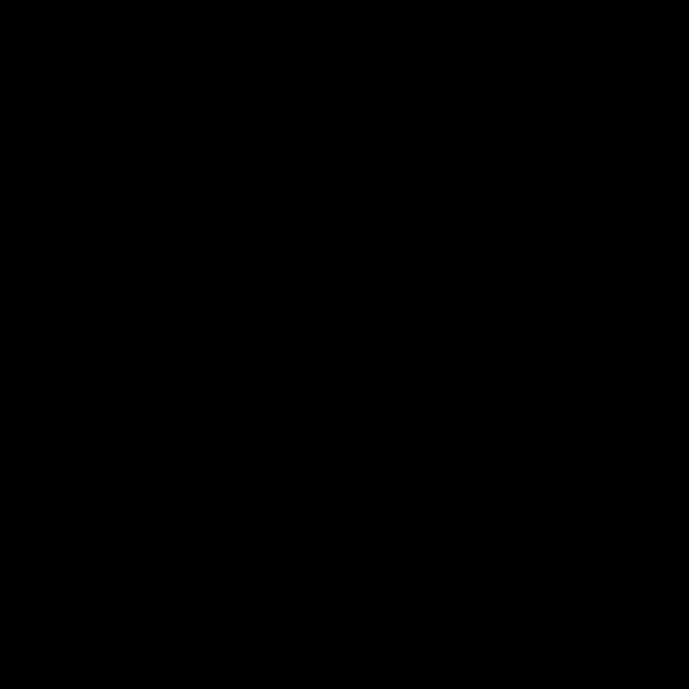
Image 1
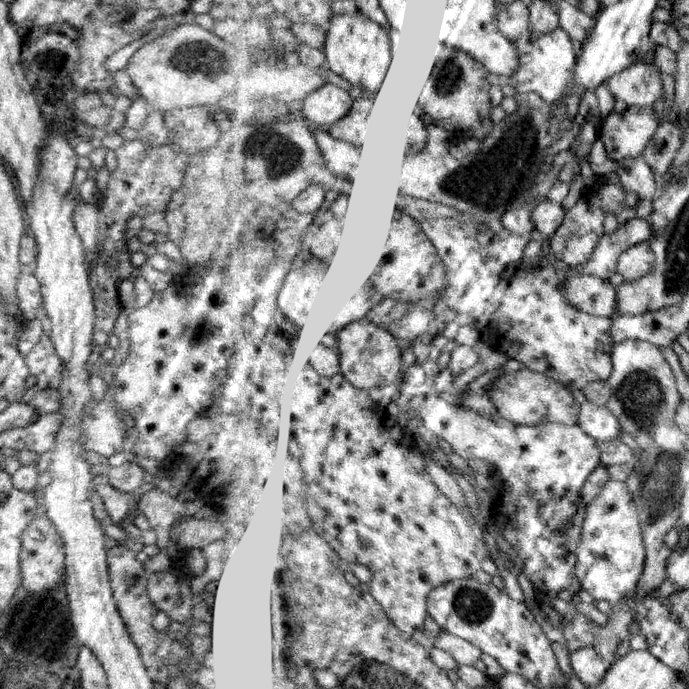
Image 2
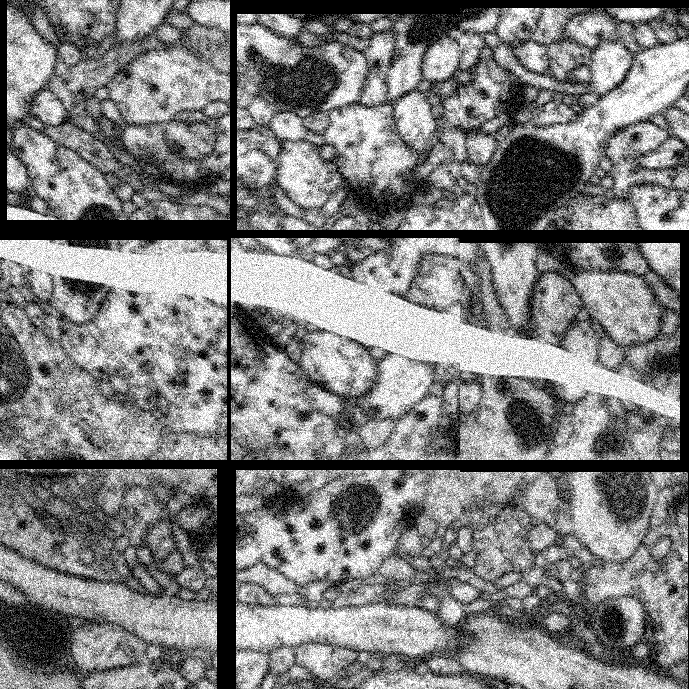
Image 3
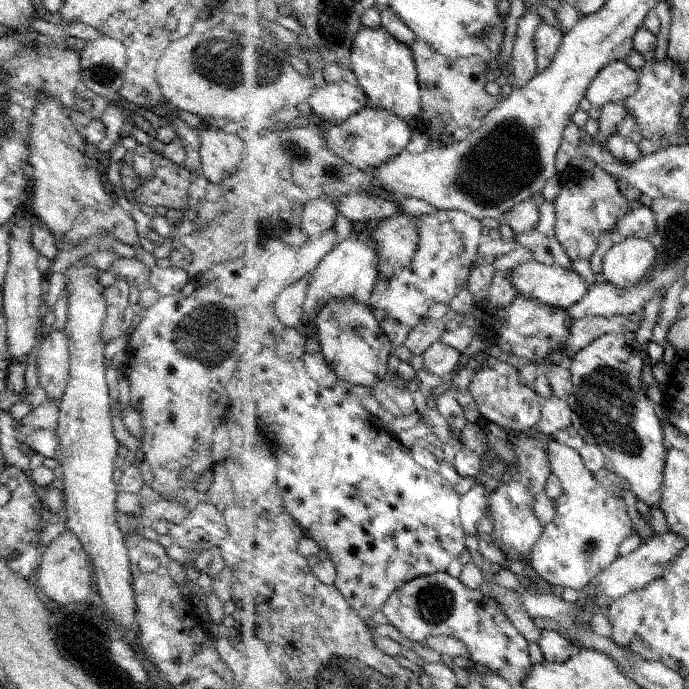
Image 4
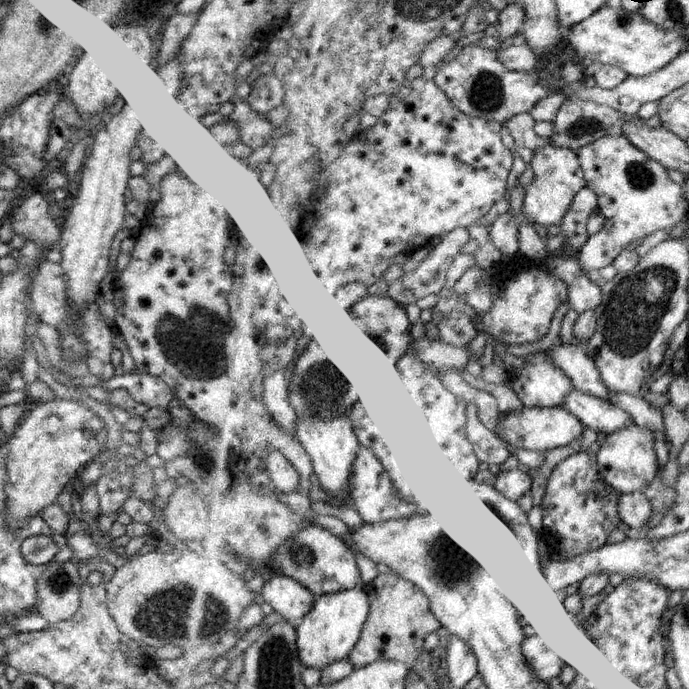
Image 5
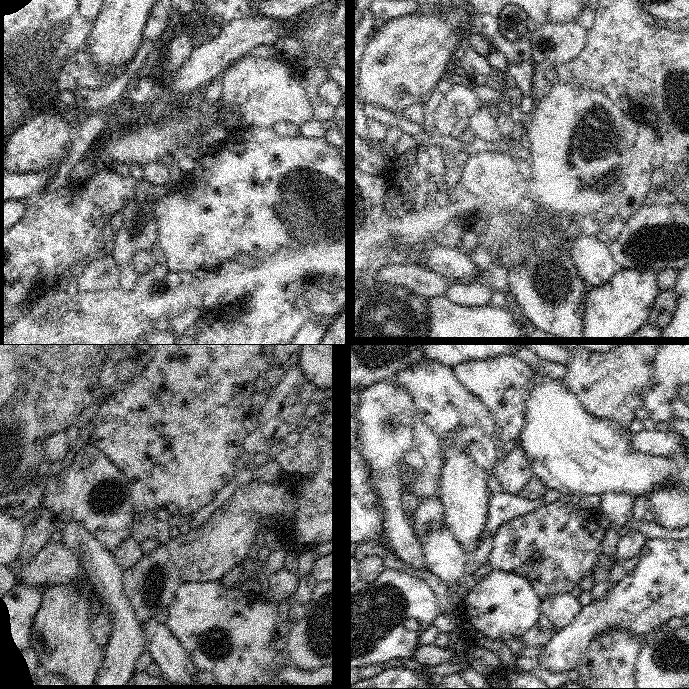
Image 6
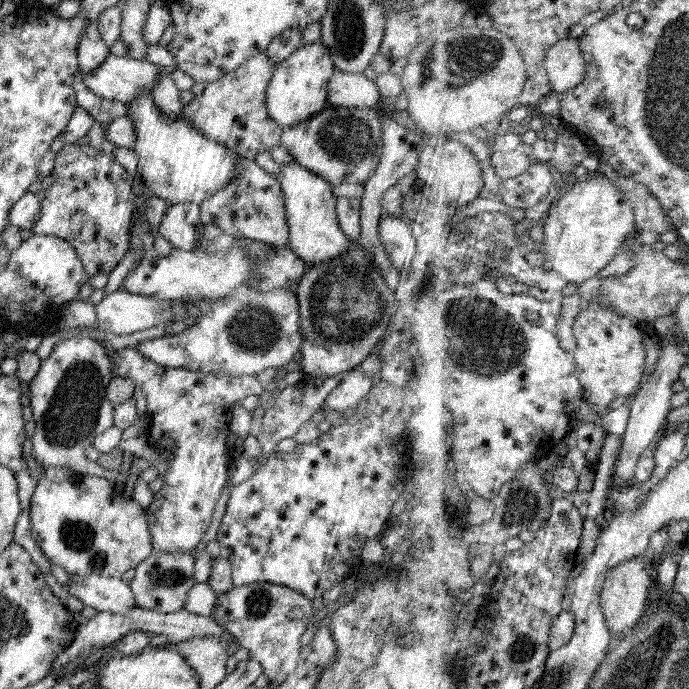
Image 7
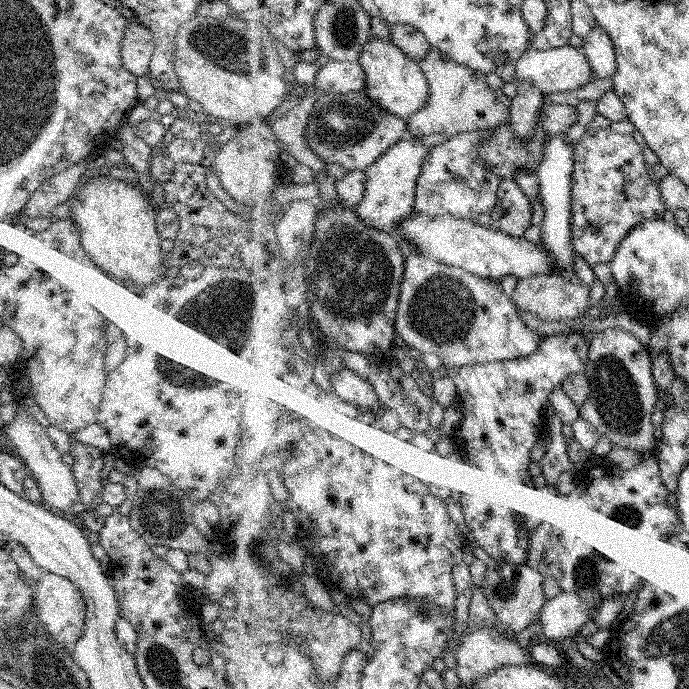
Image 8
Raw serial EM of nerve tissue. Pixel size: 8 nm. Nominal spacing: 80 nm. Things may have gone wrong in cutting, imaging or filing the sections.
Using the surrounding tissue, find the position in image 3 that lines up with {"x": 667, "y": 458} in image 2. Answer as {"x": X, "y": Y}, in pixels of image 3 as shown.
{"x": 252, "y": 62}

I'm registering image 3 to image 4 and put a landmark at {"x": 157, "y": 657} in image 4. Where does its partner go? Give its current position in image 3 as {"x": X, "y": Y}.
{"x": 15, "y": 555}

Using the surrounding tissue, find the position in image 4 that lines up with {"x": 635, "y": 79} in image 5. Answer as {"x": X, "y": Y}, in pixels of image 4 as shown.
{"x": 582, "y": 648}

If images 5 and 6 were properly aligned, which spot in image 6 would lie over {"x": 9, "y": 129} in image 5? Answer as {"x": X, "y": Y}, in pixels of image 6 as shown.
{"x": 83, "y": 50}

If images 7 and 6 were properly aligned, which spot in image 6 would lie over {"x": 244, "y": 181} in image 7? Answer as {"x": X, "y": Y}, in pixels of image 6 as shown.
{"x": 535, "y": 394}

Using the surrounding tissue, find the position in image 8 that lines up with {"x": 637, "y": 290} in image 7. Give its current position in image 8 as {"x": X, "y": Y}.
{"x": 45, "y": 302}

